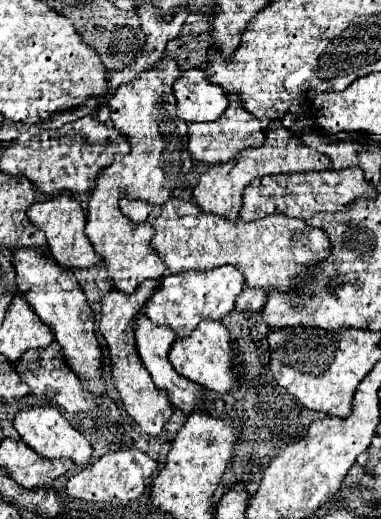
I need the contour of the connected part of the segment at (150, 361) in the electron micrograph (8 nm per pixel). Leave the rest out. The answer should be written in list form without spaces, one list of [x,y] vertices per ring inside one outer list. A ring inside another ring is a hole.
[[[138,314],[138,318],[136,318],[136,344],[138,344],[138,354],[140,354],[142,362],[144,362],[144,366],[152,374],[152,380],[154,380],[156,388],[166,390],[172,408],[178,408],[184,414],[190,414],[196,408],[200,408],[200,404],[202,404],[202,388],[198,384],[190,382],[188,378],[180,376],[172,368],[172,364],[168,362],[168,352],[170,352],[174,340],[176,340],[176,332],[174,330],[170,330],[168,326],[156,326],[156,324],[152,324],[148,320],[146,314]]]

